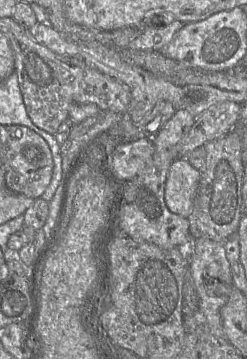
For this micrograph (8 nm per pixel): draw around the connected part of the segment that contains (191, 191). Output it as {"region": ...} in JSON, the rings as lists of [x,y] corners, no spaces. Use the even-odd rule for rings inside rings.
{"region":[[[177,158],[171,164],[165,182],[164,198],[168,209],[187,218],[193,206],[193,200],[200,179],[200,171],[184,158]]]}

